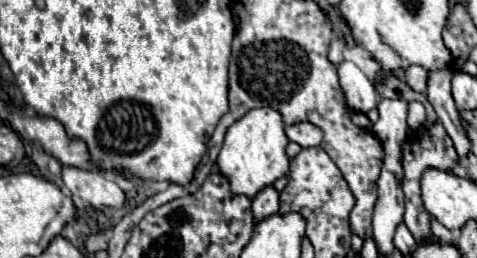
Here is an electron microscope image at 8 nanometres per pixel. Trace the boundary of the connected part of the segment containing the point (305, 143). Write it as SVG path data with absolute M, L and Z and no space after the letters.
M296 123L286 129L286 137L300 147L316 147L322 141L322 131L312 123Z

